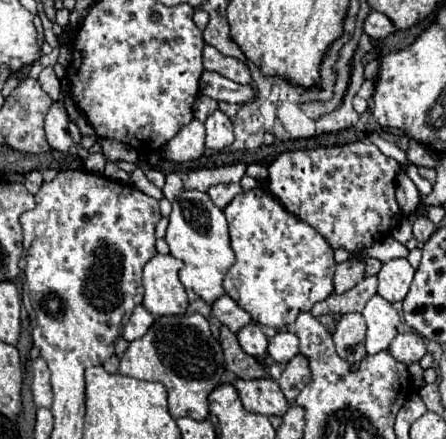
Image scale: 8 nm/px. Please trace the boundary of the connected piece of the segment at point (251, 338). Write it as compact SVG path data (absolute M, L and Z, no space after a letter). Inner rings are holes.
M251 323L251 325L243 327L237 333L237 337L239 337L239 343L241 343L241 347L247 355L251 355L255 359L261 359L261 361L267 359L267 343L269 341L267 341L265 333L259 329L257 323Z

